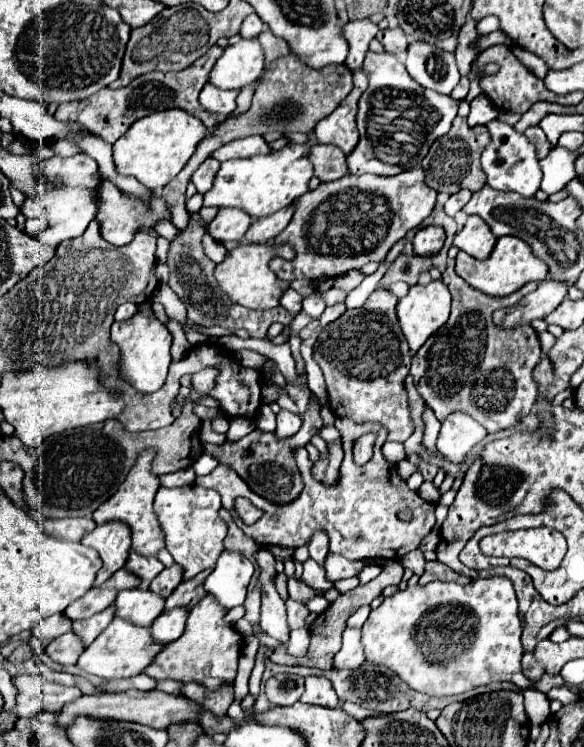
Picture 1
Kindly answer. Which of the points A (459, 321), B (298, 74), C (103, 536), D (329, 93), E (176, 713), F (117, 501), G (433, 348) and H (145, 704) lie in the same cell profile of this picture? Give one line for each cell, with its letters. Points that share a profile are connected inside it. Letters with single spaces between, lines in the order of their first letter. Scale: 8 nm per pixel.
A G
B D
C
E H
F

